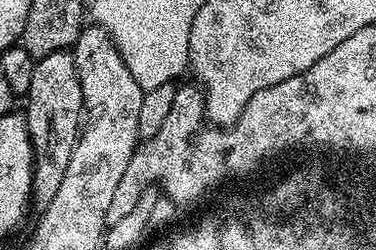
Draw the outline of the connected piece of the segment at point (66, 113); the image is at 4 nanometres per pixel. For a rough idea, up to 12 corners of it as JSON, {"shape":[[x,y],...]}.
{"shape":[[71,50],[36,60],[26,96],[32,203],[54,201],[84,98]]}

